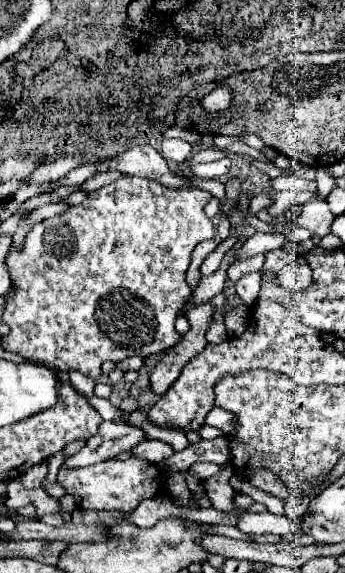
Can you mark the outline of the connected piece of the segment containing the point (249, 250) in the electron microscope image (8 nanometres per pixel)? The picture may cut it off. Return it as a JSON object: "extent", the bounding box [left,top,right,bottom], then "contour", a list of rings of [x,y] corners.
{"extent":[234,232,286,262],"contour":[[[258,232],[258,234],[250,236],[242,244],[242,247],[238,250],[238,258],[234,262],[242,262],[248,256],[256,256],[256,254],[262,254],[262,252],[268,252],[268,250],[282,248],[284,242],[286,242],[286,236],[284,234],[274,236],[274,234],[262,234],[262,232]]]}

